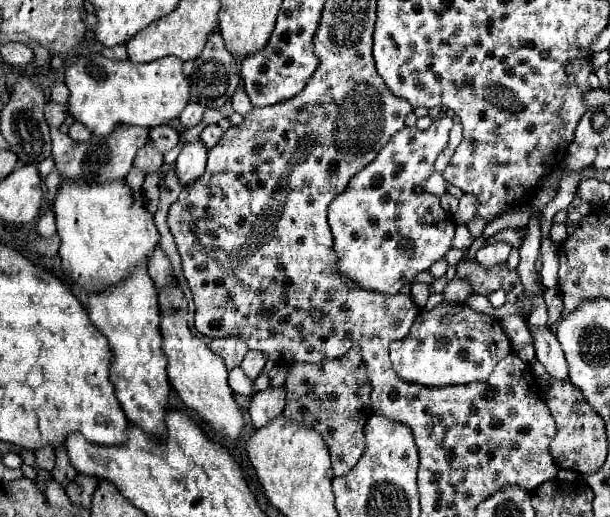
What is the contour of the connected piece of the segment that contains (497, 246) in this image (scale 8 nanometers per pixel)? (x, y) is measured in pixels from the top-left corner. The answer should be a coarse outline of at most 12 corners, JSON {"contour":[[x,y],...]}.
{"contour":[[487,243],[477,249],[475,259],[483,265],[507,261],[511,245]]}

